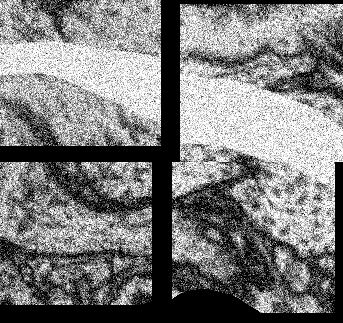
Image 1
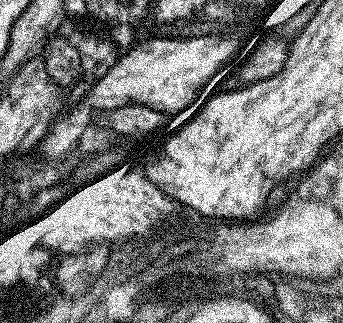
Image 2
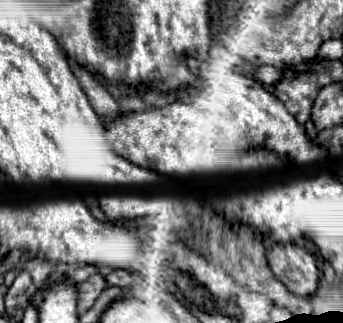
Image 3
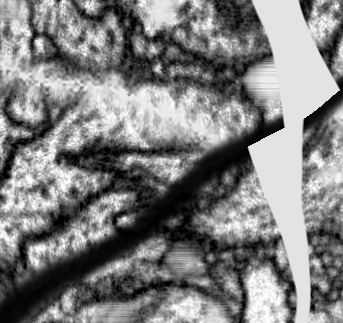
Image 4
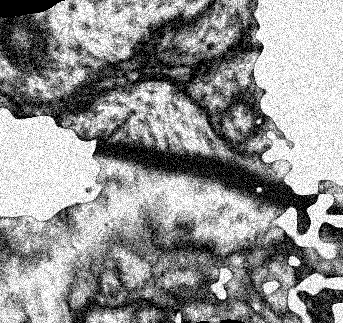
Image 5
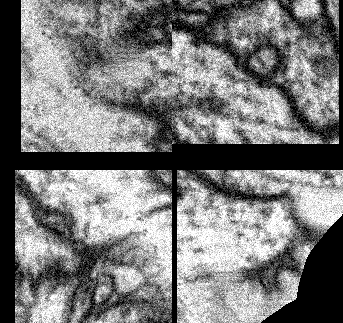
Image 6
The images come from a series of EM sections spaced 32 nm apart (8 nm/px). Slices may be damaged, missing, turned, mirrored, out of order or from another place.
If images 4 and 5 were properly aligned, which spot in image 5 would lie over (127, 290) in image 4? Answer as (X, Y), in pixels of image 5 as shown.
(161, 308)

